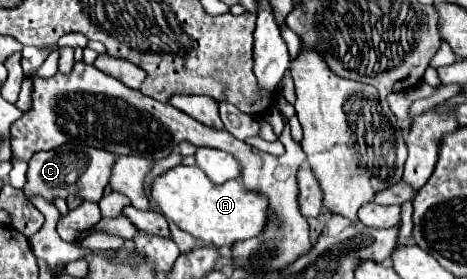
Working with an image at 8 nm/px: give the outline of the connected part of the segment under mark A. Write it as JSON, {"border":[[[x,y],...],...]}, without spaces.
{"border":[[[179,165],[159,179],[155,179],[151,197],[163,211],[163,215],[173,221],[185,233],[213,243],[215,247],[233,247],[233,243],[251,239],[263,231],[267,225],[267,197],[243,187],[241,181],[227,181],[215,185],[199,167]]]}

